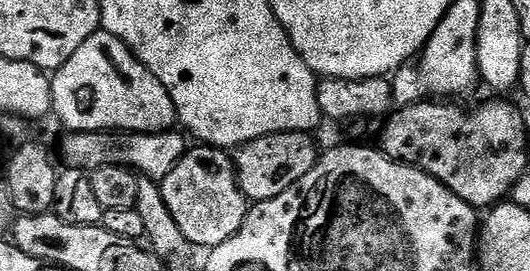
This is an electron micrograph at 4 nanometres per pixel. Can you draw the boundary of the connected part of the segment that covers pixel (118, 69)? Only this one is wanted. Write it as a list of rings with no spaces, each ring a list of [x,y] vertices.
[[[99,30],[62,68],[52,73],[53,112],[69,132],[167,132],[174,127],[177,111],[167,90],[110,32]]]

